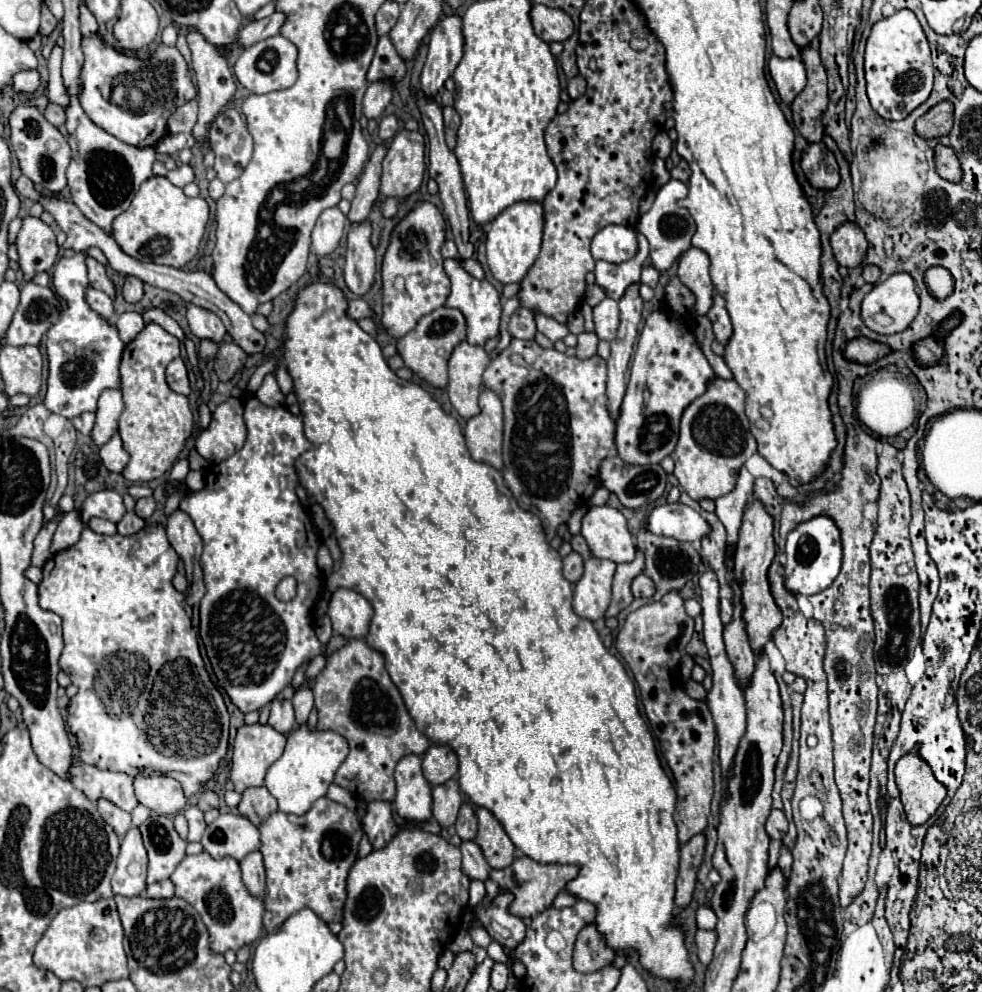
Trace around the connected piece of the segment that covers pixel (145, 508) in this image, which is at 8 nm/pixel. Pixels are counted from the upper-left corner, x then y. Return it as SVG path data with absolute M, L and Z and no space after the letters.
M150 496L150 498L138 498L138 500L136 500L136 514L138 514L140 518L148 520L154 510L156 510L156 502L154 502L152 496Z

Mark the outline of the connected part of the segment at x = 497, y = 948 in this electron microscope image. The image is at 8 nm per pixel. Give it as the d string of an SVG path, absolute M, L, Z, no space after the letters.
M492 942L486 950L488 950L488 956L490 956L494 962L502 962L502 964L508 962L508 956L506 956L504 948L502 948L498 942Z

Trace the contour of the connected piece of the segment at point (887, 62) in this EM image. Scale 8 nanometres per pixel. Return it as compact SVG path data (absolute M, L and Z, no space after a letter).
M898 10L872 26L865 47L864 70L870 104L886 120L904 120L928 100L934 68L928 40L912 10Z

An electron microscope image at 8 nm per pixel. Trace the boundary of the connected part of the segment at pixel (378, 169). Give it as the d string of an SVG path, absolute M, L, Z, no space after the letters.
M384 144L376 146L376 150L372 152L364 174L360 176L358 184L356 184L356 196L352 200L352 208L350 208L350 222L362 222L368 218L372 206L378 202L380 196L380 174L382 174L382 160L384 154L388 152L388 148Z

